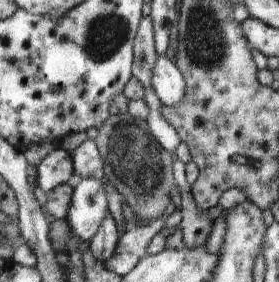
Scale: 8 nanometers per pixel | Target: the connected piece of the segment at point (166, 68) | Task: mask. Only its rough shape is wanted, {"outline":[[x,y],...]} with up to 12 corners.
{"outline":[[166,54],[158,55],[151,86],[162,105],[183,102],[185,81]]}

